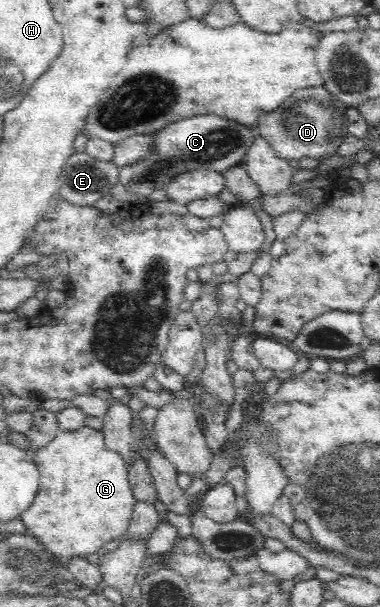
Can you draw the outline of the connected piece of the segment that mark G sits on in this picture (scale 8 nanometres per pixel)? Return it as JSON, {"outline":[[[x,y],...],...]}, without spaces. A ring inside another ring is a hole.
{"outline":[[[84,425],[58,434],[33,453],[40,473],[34,504],[22,512],[29,534],[38,539],[62,563],[74,556],[86,557],[114,538],[122,538],[137,503],[129,485],[129,467],[122,456],[106,449],[101,430]]]}

